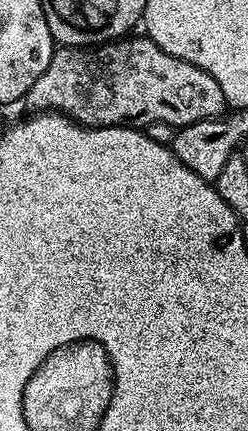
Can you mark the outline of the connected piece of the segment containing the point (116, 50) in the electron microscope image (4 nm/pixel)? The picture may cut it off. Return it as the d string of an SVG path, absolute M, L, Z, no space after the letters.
M123 37L114 40L113 43L100 43L93 47L59 46L55 50L52 61L48 61L48 69L44 69L44 73L40 73L40 77L36 77L36 85L32 85L32 89L28 89L24 100L25 106L34 107L30 109L53 109L61 114L69 115L75 123L83 125L129 125L139 129L150 129L153 123L171 123L171 128L174 129L187 127L189 123L215 118L227 110L228 104L216 77L212 77L204 69L200 69L180 57L172 57L172 53L164 53L164 49L160 49L160 45L156 45L149 37L134 38Z

